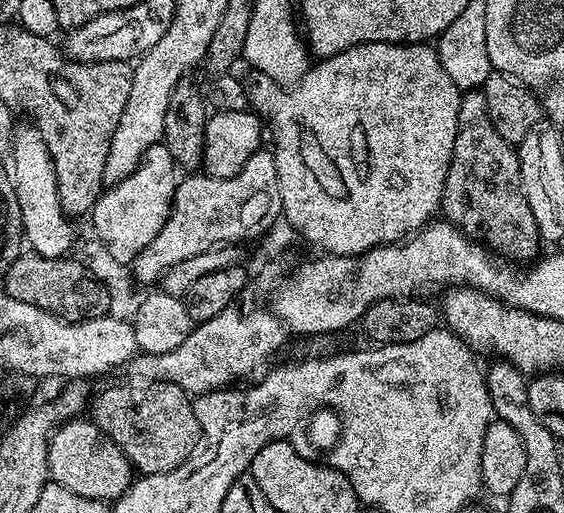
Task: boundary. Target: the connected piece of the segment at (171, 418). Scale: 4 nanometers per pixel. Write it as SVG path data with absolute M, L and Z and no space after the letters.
M129 378L123 384L110 384L102 388L92 396L92 419L96 427L124 454L129 458L130 464L134 467L135 473L143 476L152 474L164 474L176 470L196 450L196 446L202 437L200 422L196 422L194 413L194 402L191 393L185 392L180 386L163 380L144 380L141 378Z

